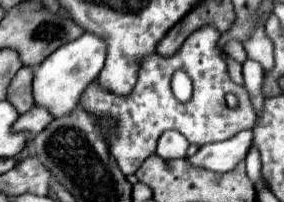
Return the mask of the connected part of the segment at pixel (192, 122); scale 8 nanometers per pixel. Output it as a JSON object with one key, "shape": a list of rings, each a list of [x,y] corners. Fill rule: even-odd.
{"shape":[[[201,27],[199,31],[191,33],[179,51],[171,57],[163,57],[159,53],[151,53],[143,59],[143,67],[137,75],[137,85],[129,95],[115,95],[105,91],[99,81],[95,79],[91,87],[81,97],[81,105],[89,109],[93,115],[109,115],[115,117],[119,125],[119,133],[111,141],[113,157],[119,163],[119,169],[125,175],[131,175],[139,169],[139,165],[155,153],[157,139],[163,131],[175,129],[183,133],[189,143],[205,145],[213,141],[225,141],[243,129],[251,129],[257,113],[251,105],[249,93],[243,85],[237,85],[229,79],[227,65],[221,57],[221,49],[217,47],[219,31],[213,27]],[[175,71],[185,71],[193,81],[193,97],[187,103],[179,103],[171,93],[171,77]],[[235,93],[239,99],[237,109],[229,109],[225,103],[225,95]]]}

